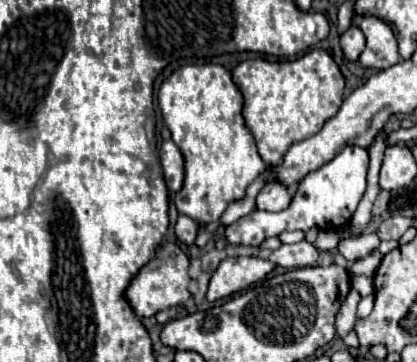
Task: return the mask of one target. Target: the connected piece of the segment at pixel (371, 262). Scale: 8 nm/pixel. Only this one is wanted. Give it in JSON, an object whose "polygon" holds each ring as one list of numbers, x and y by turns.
{"polygon":[[372,250,368,256,364,256,362,260,356,260,352,266,350,266,350,274,352,276,358,276,358,274,364,274,364,276,374,276,374,270,378,270,380,262,382,262,384,254,380,250]]}

